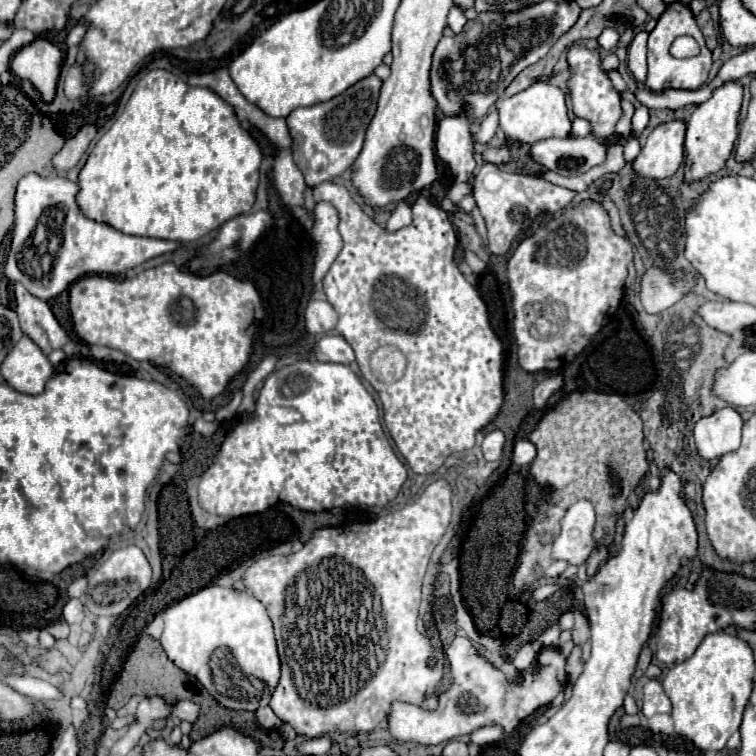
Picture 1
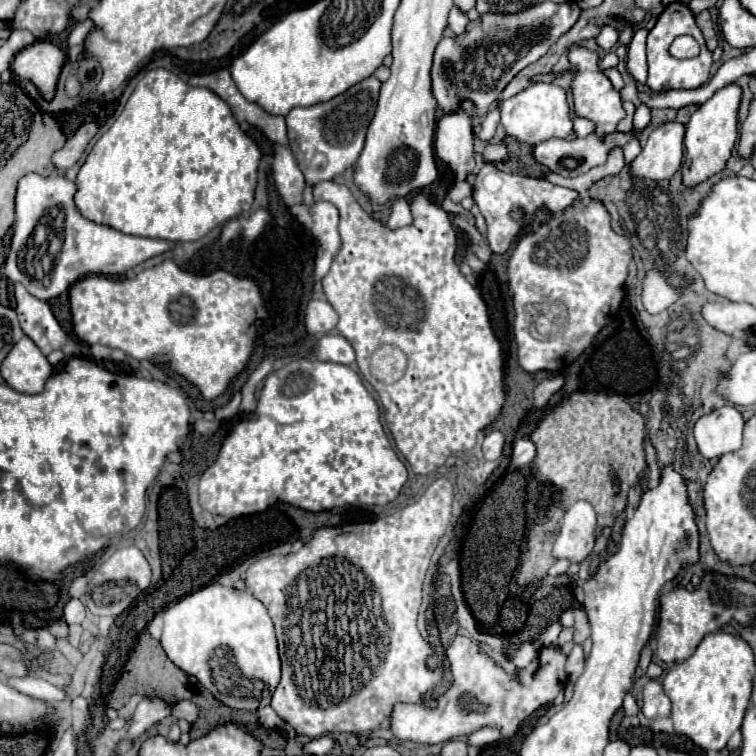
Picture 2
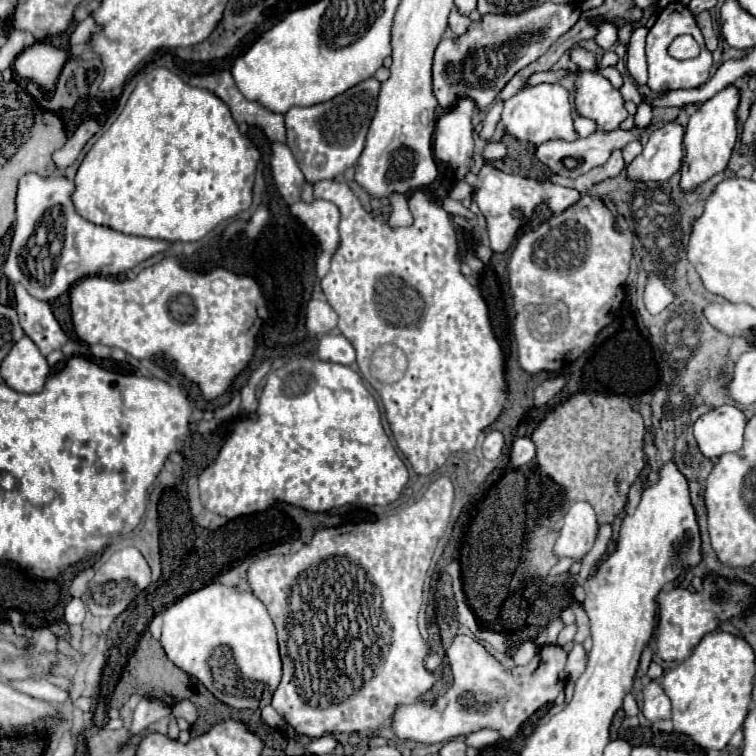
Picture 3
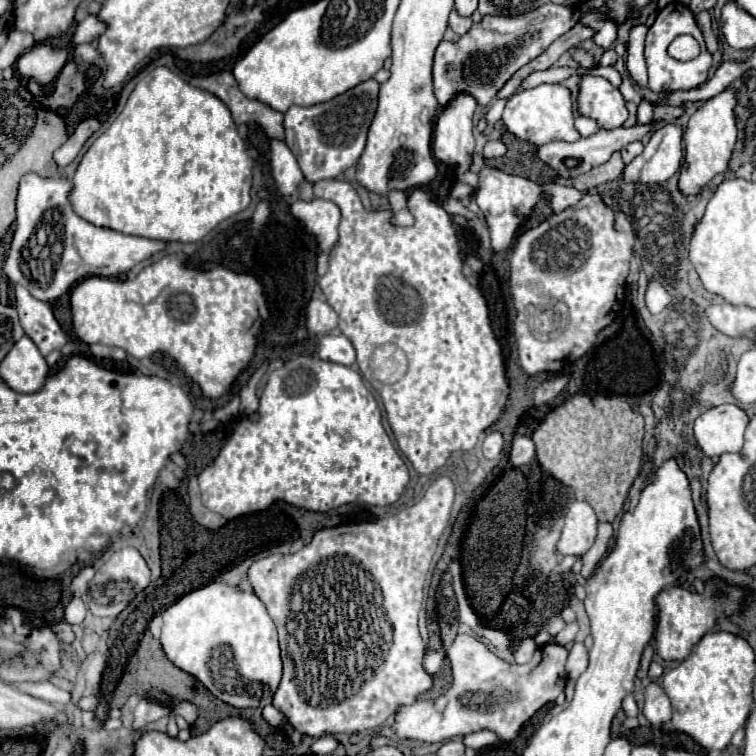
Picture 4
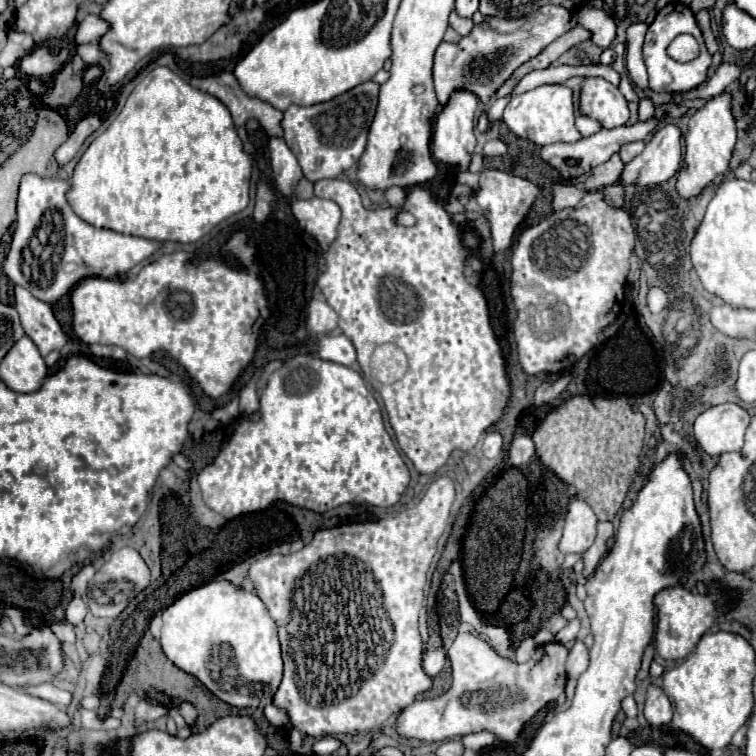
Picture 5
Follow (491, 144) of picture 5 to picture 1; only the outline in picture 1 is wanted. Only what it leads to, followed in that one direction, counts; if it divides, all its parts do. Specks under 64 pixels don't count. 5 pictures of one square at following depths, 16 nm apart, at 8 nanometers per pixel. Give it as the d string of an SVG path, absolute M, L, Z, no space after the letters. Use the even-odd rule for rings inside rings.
M488 146L488 148L482 152L482 158L484 158L484 162L502 164L502 162L508 162L508 160L510 160L510 154L508 154L506 146Z

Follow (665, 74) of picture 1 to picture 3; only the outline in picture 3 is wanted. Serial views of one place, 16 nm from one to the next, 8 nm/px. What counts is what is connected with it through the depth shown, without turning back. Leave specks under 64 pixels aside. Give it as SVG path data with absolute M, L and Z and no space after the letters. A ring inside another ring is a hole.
M672 2L668 4L656 18L654 26L648 30L648 36L646 36L646 60L648 60L648 88L652 92L670 92L670 90L688 90L688 88L698 88L702 86L706 80L708 80L708 72L710 72L710 66L712 66L712 54L706 50L704 46L704 38L702 38L702 32L700 28L696 26L696 20L694 20L694 14L690 12L688 6L680 4L680 2ZM684 32L690 32L690 36L696 38L696 42L700 42L700 56L698 58L692 58L692 60L676 60L672 56L668 56L668 46L670 42L684 34Z

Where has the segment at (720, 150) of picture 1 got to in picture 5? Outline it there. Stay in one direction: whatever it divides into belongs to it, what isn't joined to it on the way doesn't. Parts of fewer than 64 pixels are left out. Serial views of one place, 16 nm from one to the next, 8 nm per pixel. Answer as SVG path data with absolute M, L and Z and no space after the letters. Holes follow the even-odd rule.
M720 94L690 118L690 128L688 134L684 136L686 140L684 166L680 168L678 182L676 182L676 192L680 198L688 200L698 196L718 174L724 174L728 170L732 148L736 144L736 126L730 106L732 106L732 98L728 94Z

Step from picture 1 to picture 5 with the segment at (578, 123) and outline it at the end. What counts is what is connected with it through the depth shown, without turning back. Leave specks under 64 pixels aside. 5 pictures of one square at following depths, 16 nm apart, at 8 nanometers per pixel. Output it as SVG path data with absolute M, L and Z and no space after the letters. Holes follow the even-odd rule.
M578 112L576 116L576 128L580 132L598 132L602 126L598 120L590 118L590 116L584 116L584 114Z

